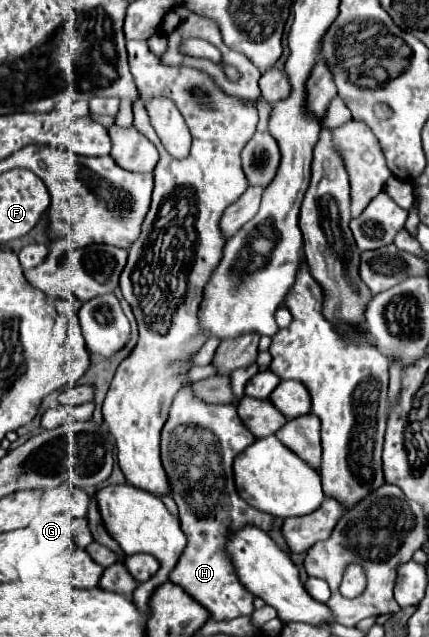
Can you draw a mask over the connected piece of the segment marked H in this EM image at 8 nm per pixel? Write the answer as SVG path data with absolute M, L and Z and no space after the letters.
M183 383L179 393L175 395L171 411L169 411L169 419L161 431L161 461L163 461L163 469L169 477L169 495L177 503L181 529L189 539L183 555L179 557L175 569L171 571L169 581L181 585L187 593L191 593L193 599L197 599L205 609L209 609L213 621L229 621L235 617L251 615L255 611L255 607L253 607L255 595L249 589L245 589L245 585L239 581L235 567L231 563L231 557L225 551L229 533L239 531L241 527L247 527L247 525L261 527L265 533L269 533L275 523L273 515L263 513L263 511L251 507L249 503L245 503L239 497L235 483L233 483L233 459L241 451L245 451L253 441L255 441L255 435L239 419L237 405L205 403L193 395L191 383Z

